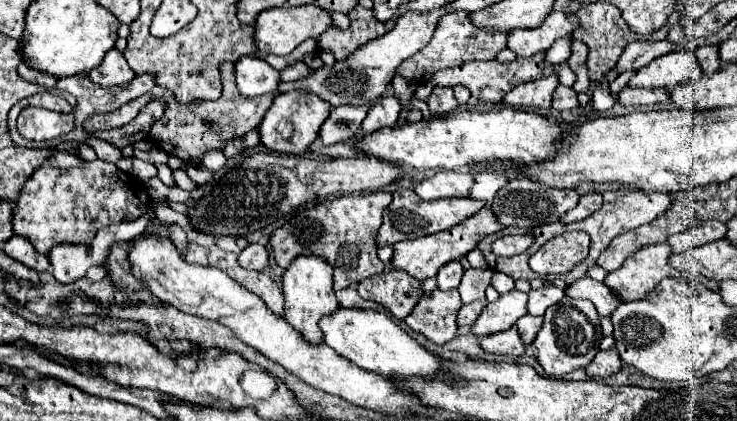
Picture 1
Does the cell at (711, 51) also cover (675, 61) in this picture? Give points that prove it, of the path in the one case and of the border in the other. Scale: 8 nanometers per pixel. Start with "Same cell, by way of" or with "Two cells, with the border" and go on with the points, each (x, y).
Two cells, with the border (694, 52), (694, 55), (697, 57), (698, 63), (701, 65), (703, 75)

